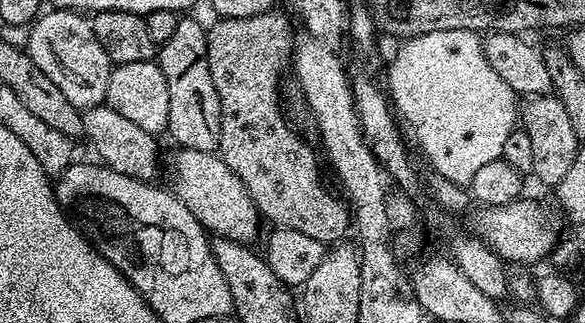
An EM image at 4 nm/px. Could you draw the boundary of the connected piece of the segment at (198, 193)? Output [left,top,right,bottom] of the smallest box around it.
[170,148,260,244]

